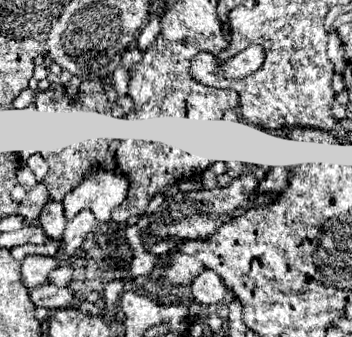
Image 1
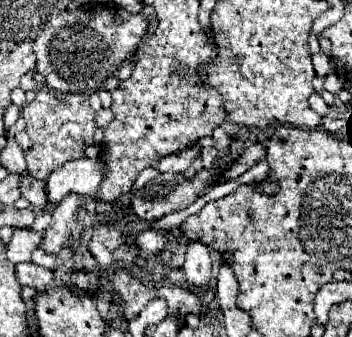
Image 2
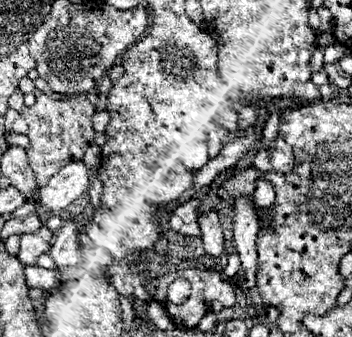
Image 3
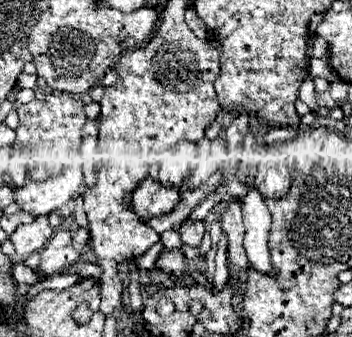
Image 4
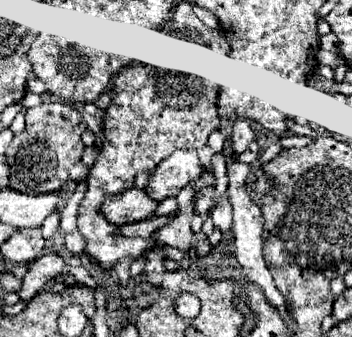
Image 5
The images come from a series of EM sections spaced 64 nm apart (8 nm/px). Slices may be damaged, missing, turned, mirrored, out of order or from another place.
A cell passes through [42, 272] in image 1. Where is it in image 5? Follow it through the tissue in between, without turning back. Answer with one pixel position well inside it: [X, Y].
[23, 248]

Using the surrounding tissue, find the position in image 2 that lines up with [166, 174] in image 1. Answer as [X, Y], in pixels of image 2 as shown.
[153, 154]

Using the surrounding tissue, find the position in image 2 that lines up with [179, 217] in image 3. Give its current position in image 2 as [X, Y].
[164, 234]

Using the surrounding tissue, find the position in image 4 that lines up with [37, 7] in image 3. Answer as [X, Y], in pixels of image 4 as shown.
[40, 3]

